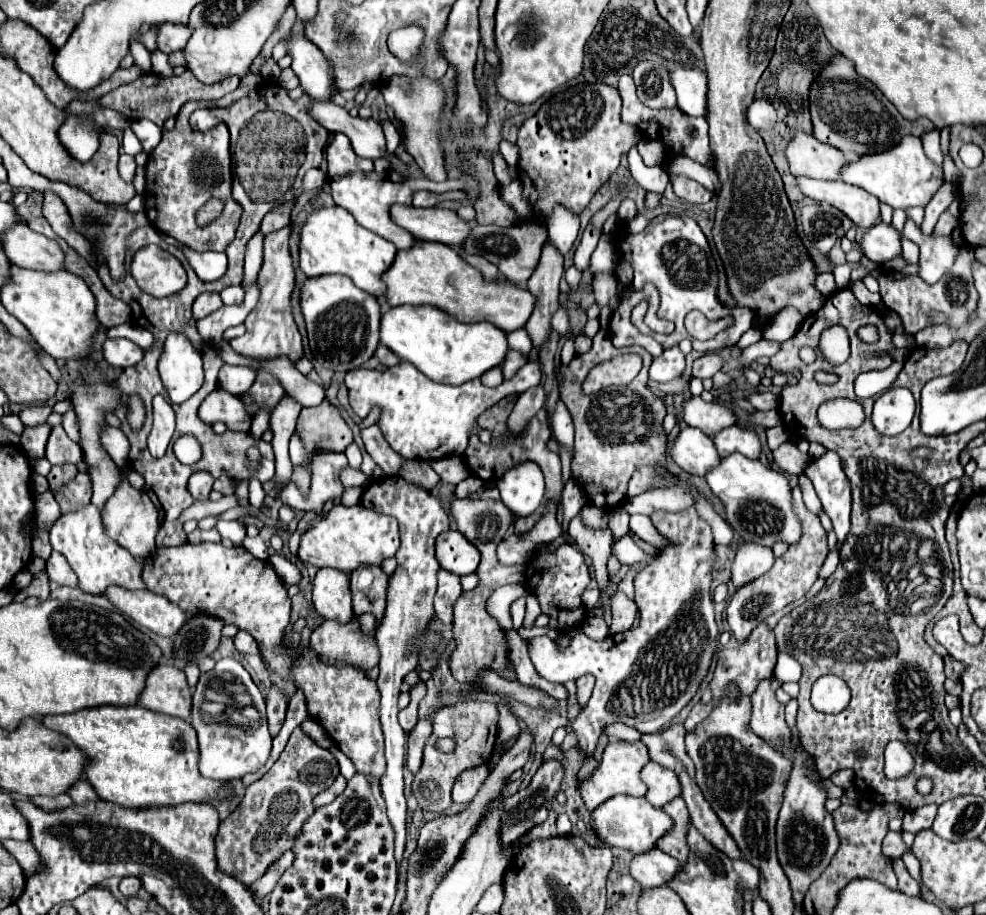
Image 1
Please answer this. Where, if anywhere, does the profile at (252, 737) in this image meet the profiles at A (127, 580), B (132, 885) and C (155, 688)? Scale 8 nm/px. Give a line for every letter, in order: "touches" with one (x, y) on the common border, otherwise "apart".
A: apart
B: apart
C: touches (191, 705)

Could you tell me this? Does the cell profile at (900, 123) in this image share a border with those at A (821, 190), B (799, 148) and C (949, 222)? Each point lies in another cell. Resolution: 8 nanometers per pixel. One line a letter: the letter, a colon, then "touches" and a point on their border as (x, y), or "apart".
A: apart
B: touches (830, 145)
C: apart

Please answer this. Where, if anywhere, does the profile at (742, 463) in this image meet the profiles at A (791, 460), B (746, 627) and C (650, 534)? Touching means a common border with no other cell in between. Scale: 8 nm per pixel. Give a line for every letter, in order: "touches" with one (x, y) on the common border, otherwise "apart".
A: touches (780, 469)
B: touches (797, 517)
C: apart

